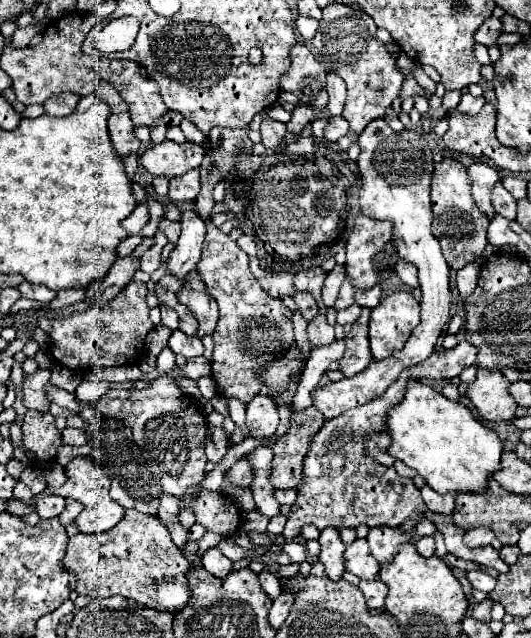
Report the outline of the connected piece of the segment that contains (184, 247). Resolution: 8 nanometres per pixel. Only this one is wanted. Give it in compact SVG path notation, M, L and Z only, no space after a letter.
M185 209L181 213L181 235L175 251L165 261L165 271L175 275L177 279L183 279L189 271L193 271L201 257L203 239L205 239L203 219L193 209Z

